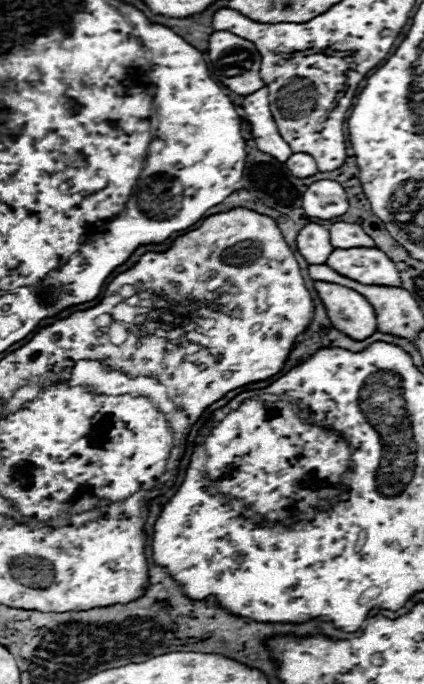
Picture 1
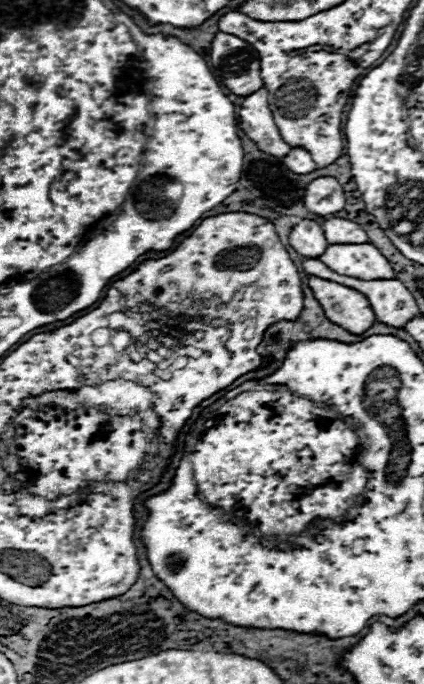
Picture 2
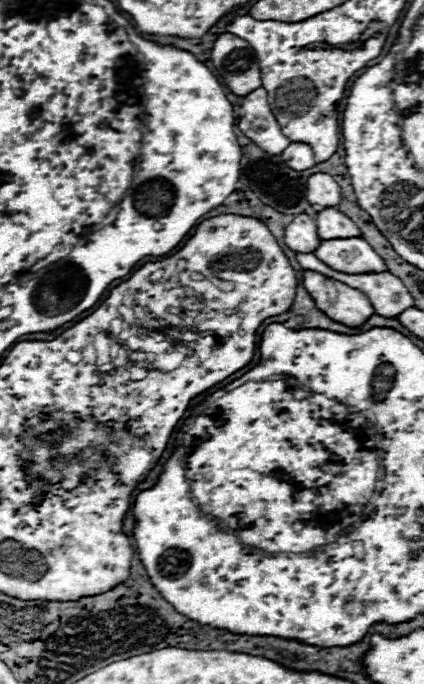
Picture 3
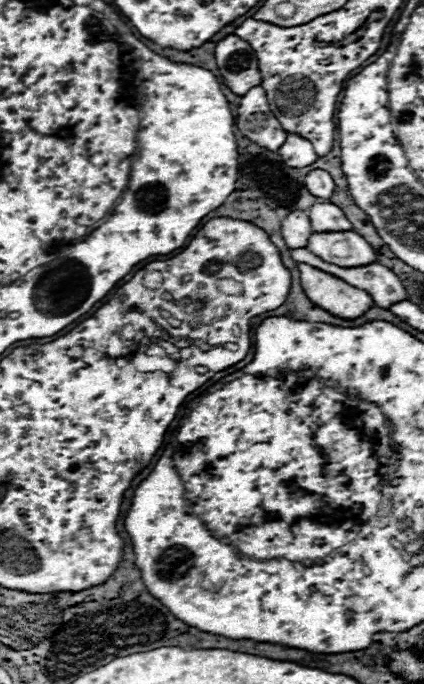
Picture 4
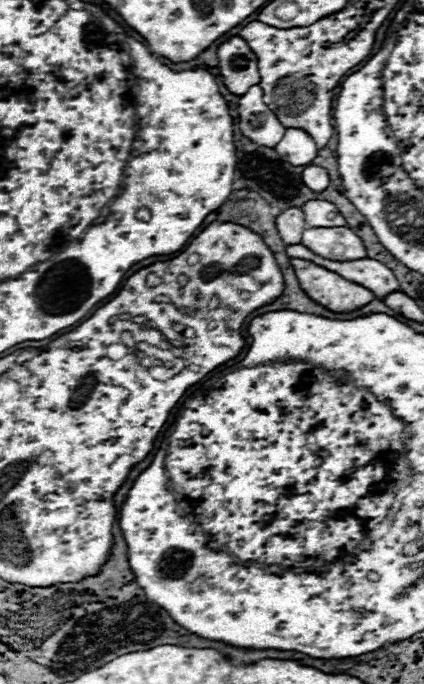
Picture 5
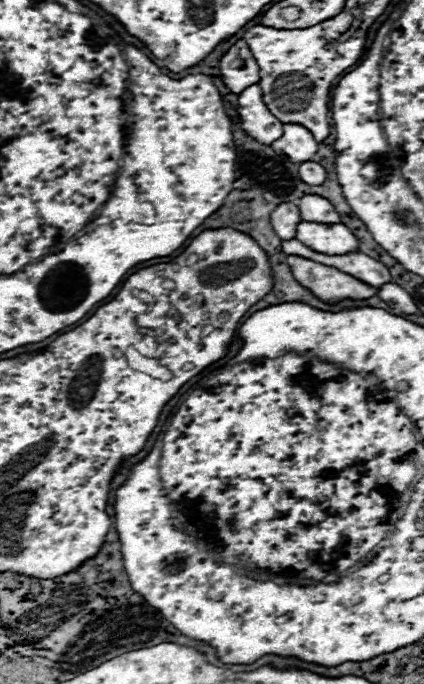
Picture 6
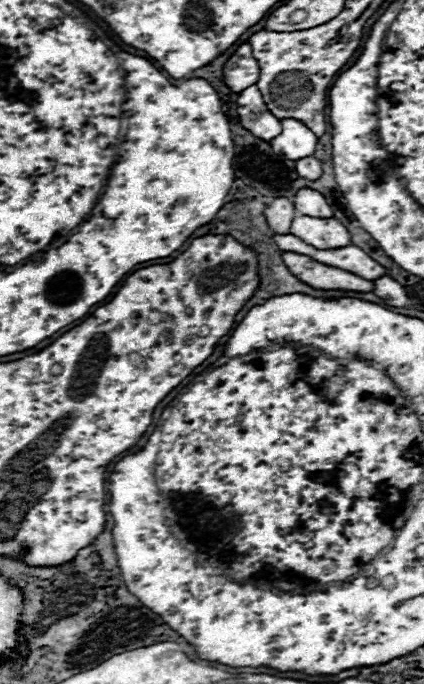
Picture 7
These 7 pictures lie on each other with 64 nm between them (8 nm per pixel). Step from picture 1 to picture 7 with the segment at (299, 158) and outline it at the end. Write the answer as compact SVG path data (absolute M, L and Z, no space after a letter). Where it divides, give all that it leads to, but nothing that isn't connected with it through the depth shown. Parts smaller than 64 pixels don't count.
M286 118L282 120L282 128L282 134L270 140L272 150L278 156L286 160L300 160L314 154L318 138L314 136L314 132L310 132L310 128L306 128L306 124L294 118Z

